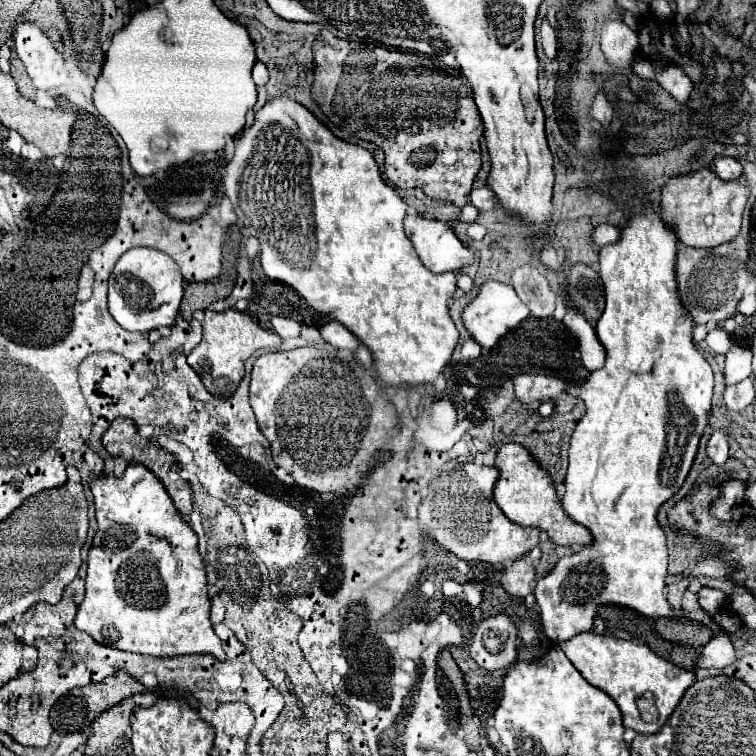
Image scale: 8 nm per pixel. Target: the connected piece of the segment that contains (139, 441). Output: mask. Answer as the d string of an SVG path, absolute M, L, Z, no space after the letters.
M126 418L114 420L110 424L110 428L104 432L102 444L104 444L104 448L106 448L106 452L110 456L122 456L128 464L144 464L146 468L150 468L150 472L154 472L162 480L168 496L172 498L172 502L176 506L176 510L182 516L190 516L190 512L192 512L192 492L190 492L190 484L186 484L186 480L180 478L180 474L178 474L180 468L178 468L174 456L170 452L166 452L164 448L160 448L158 444L154 444L150 440L144 440L138 434L138 430L136 430L136 426L134 426L132 420L126 420Z

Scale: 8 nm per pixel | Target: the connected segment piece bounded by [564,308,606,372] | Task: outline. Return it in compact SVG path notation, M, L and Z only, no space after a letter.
M568 308L568 314L564 316L564 324L572 332L572 336L578 338L580 352L582 352L582 364L590 372L602 368L604 360L606 360L606 352L604 352L600 340L596 338L594 328L584 320L584 316Z

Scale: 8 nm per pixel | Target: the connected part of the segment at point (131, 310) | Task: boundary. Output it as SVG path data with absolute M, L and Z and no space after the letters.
M130 248L116 262L108 280L108 310L112 318L128 332L146 334L160 326L172 326L178 316L184 294L180 266L166 252L156 248Z

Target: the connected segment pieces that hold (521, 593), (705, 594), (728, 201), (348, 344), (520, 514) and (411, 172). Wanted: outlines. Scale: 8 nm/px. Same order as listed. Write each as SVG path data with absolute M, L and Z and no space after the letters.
M520 558L520 560L504 564L504 572L502 572L500 582L508 594L524 598L532 592L534 578L536 578L534 564L528 558Z
M702 588L698 592L698 602L700 602L700 608L704 612L708 612L710 616L714 616L716 612L720 612L720 606L722 606L722 600L726 598L724 592L720 590L714 590L714 588Z
M702 168L690 176L672 178L662 190L662 220L674 228L676 238L692 248L716 248L738 236L742 212L748 200L748 186L738 180L724 182L712 170Z
M326 322L324 326L320 326L320 334L322 338L334 346L334 348L346 348L346 350L356 350L360 346L358 340L354 340L354 334L350 334L342 324L338 322Z
M504 444L496 454L494 466L500 472L498 484L494 484L494 500L510 522L518 526L534 526L544 530L550 536L550 540L558 546L592 544L590 532L580 524L574 524L574 520L566 516L550 476L534 462L534 458L528 454L526 448L522 448L520 444Z
M322 30L318 34L312 50L314 80L310 96L328 116L328 120L344 132L346 124L358 124L358 128L348 128L348 134L372 142L384 152L384 172L390 184L398 188L422 188L426 196L462 208L466 204L466 196L472 190L474 176L480 170L480 136L484 132L484 124L480 112L476 110L470 84L466 84L464 78L454 76L450 68L446 68L436 58L340 40L332 36L330 30Z

